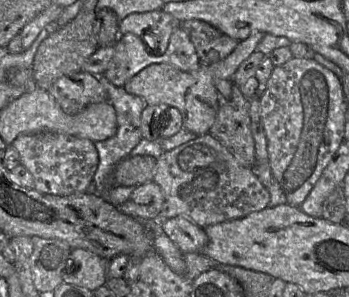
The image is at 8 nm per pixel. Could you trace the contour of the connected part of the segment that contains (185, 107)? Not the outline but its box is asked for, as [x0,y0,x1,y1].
[122,32,264,136]

